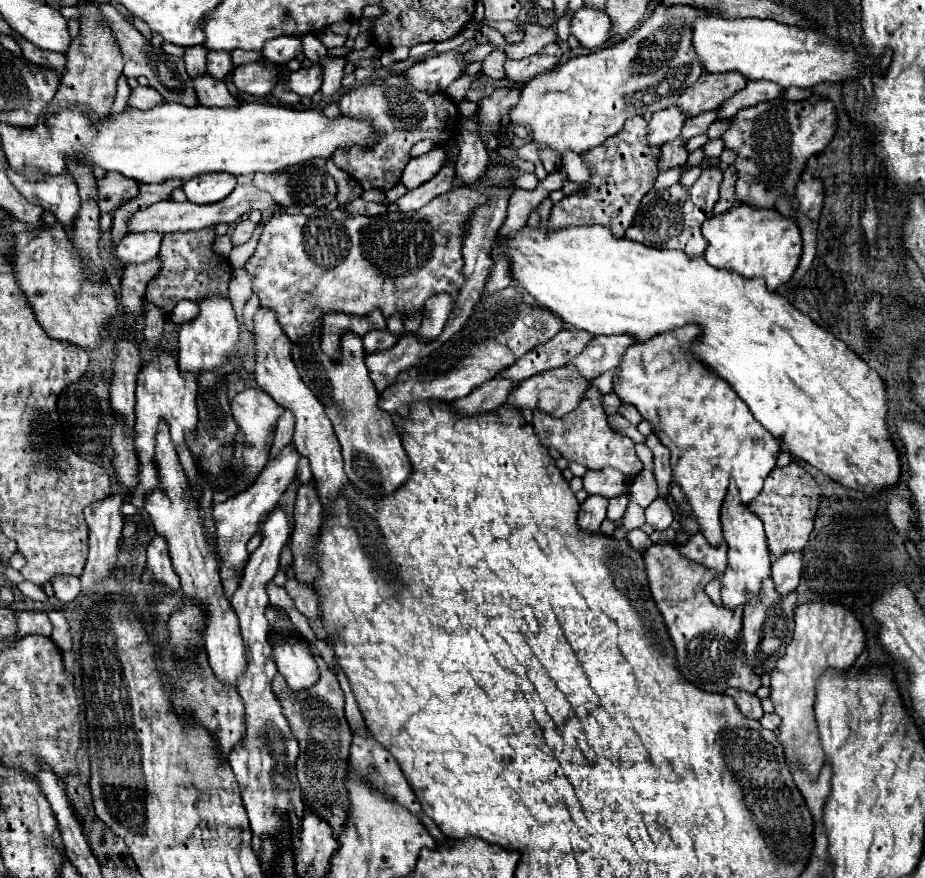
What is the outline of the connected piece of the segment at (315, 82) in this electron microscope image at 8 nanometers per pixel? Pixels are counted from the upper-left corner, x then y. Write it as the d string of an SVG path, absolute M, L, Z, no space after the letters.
M311 64L309 68L291 72L289 88L299 96L313 96L321 88L321 76L323 76L323 66Z

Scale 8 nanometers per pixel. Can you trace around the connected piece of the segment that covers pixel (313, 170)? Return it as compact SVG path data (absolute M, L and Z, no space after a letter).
M321 158L289 166L281 172L275 172L275 174L255 174L253 184L259 190L269 192L273 196L273 200L283 208L287 208L287 206L299 206L299 208L319 206L321 208L321 206L327 206L329 202L333 202L335 194L337 194L337 184L335 184L333 176L327 172L325 160L321 160Z

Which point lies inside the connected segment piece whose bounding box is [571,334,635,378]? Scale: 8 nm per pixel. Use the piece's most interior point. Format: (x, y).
(604, 353)

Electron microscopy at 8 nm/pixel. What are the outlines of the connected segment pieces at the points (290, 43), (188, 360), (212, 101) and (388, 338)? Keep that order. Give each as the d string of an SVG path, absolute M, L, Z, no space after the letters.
M279 36L279 38L273 38L265 44L263 58L283 66L301 52L303 52L303 44L297 36Z
M209 296L209 300L199 300L197 304L199 316L191 322L185 322L179 330L179 368L193 374L215 370L221 364L233 360L233 350L239 340L239 324L235 320L235 310L229 296Z
M201 74L197 78L193 78L193 86L197 90L197 98L199 104L205 106L233 106L239 104L233 94L229 92L227 84L223 80L217 80L209 74Z
M389 328L371 330L369 334L363 336L363 344L365 344L367 354L379 352L379 350L387 350L387 348L391 348L395 342L397 342L397 334L389 332Z

